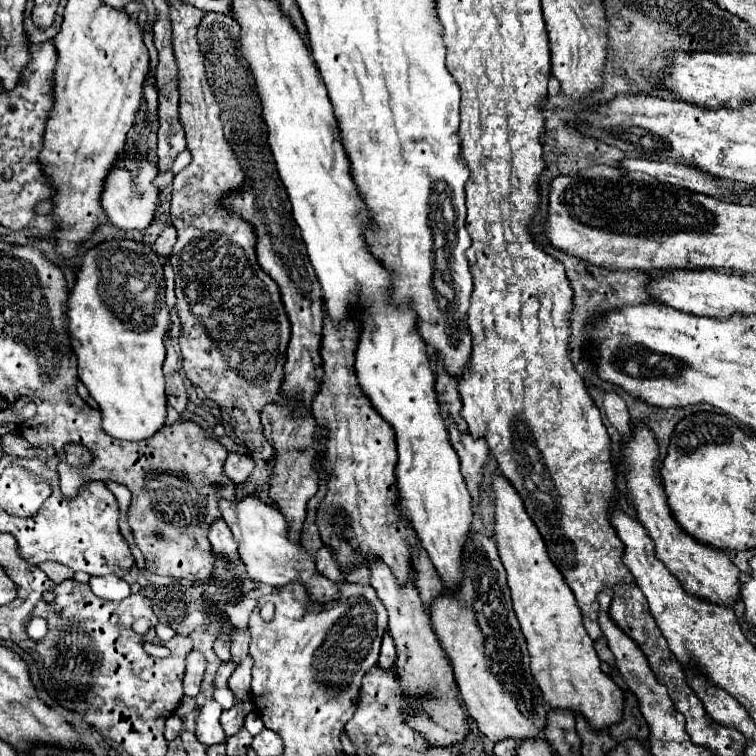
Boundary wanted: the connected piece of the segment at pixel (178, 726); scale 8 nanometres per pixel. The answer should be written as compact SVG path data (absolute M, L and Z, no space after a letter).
M171 715L165 723L165 739L173 741L177 735L181 735L181 731L183 731L183 719L177 715Z

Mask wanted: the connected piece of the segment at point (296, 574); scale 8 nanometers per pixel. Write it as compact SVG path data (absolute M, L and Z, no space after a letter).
M243 497L241 501L233 501L233 503L221 501L219 509L233 537L239 541L239 557L247 567L247 573L255 581L261 581L271 587L301 583L311 603L327 603L341 597L339 587L317 571L315 561L303 551L303 547L293 541L287 541L287 523L283 521L281 513L275 513L275 507L271 503L265 505L257 497Z

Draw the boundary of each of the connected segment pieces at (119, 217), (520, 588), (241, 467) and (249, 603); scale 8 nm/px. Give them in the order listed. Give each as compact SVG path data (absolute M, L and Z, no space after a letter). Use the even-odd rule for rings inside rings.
M135 149L133 153L125 151L123 157L119 157L117 163L111 167L111 171L107 173L105 183L103 183L101 207L107 213L109 221L117 229L121 229L121 231L141 231L141 229L151 225L151 221L153 221L153 217L157 213L157 207L159 207L159 189L153 183L157 173L159 173L157 163L149 161L147 153L143 153L139 149ZM125 167L139 167L139 169L129 171Z
M501 475L493 477L493 493L497 497L495 541L499 557L507 569L513 611L527 641L531 675L539 685L545 703L551 709L579 713L595 731L603 731L619 723L623 711L623 691L601 671L601 661L583 627L575 595L547 557L543 539L539 537L533 521L527 517L523 501L515 495L511 483Z
M231 453L225 461L225 473L235 485L243 485L253 473L253 459L245 453Z
M245 597L235 604L220 604L220 608L235 627L244 629L248 625L249 617L256 605L257 600Z

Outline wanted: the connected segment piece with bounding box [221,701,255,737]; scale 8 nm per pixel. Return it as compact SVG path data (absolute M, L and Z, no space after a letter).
M237 701L229 711L223 711L223 715L221 715L221 725L223 725L225 735L227 735L227 737L235 735L235 733L243 727L245 717L247 717L253 709L255 709L255 707L251 705L251 701L245 701L245 703Z

